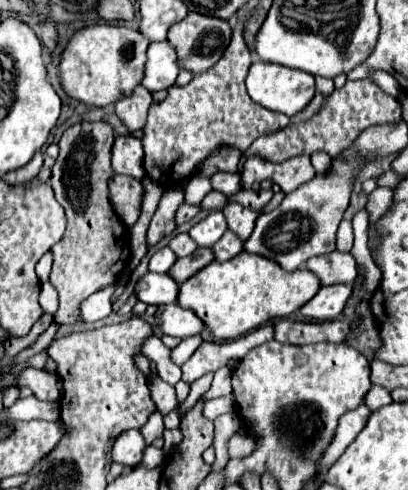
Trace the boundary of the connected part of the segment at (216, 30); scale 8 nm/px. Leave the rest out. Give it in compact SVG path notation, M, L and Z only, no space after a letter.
M188 13L182 21L178 21L176 25L172 25L168 29L168 43L172 43L172 47L176 49L178 67L182 67L190 73L204 73L214 63L218 63L218 59L224 55L224 51L230 43L230 35L232 35L232 29L230 29L228 21L218 19L218 17Z

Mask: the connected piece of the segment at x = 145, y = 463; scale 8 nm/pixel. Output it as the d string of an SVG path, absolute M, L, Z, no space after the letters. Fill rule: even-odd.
M146 447L142 463L136 465L136 467L158 467L158 463L162 461L162 457L164 457L164 453L162 453L160 449L156 449L156 447Z

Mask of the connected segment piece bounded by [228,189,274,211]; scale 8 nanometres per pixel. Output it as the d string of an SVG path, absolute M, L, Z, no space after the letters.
M238 191L236 195L230 195L228 201L236 201L236 203L242 203L244 207L252 207L254 211L260 211L268 201L272 199L274 192L270 191Z

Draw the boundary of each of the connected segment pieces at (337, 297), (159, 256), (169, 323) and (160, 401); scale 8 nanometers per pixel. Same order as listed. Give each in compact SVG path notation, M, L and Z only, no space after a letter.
M328 285L320 287L320 291L314 295L312 301L300 307L300 313L314 321L334 321L340 317L346 301L352 295L350 285Z
M164 247L150 257L148 269L156 271L156 273L168 273L168 269L174 265L174 261L176 261L176 255L172 255L172 249Z
M170 303L164 307L158 307L158 327L164 335L174 335L174 337L192 337L204 329L204 323L190 311L180 307L178 303Z
M152 375L148 387L150 387L150 393L152 393L152 401L156 403L156 407L158 407L158 411L162 415L166 415L168 411L172 411L172 409L178 407L174 387L168 385L168 383L164 383L158 375Z

